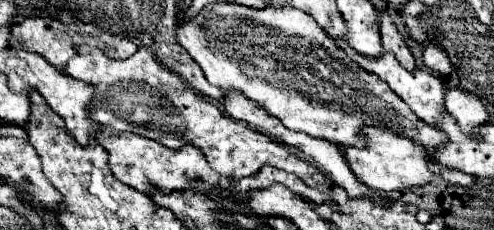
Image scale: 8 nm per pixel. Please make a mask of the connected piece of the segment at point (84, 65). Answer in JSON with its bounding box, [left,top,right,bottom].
[67,48,331,188]

